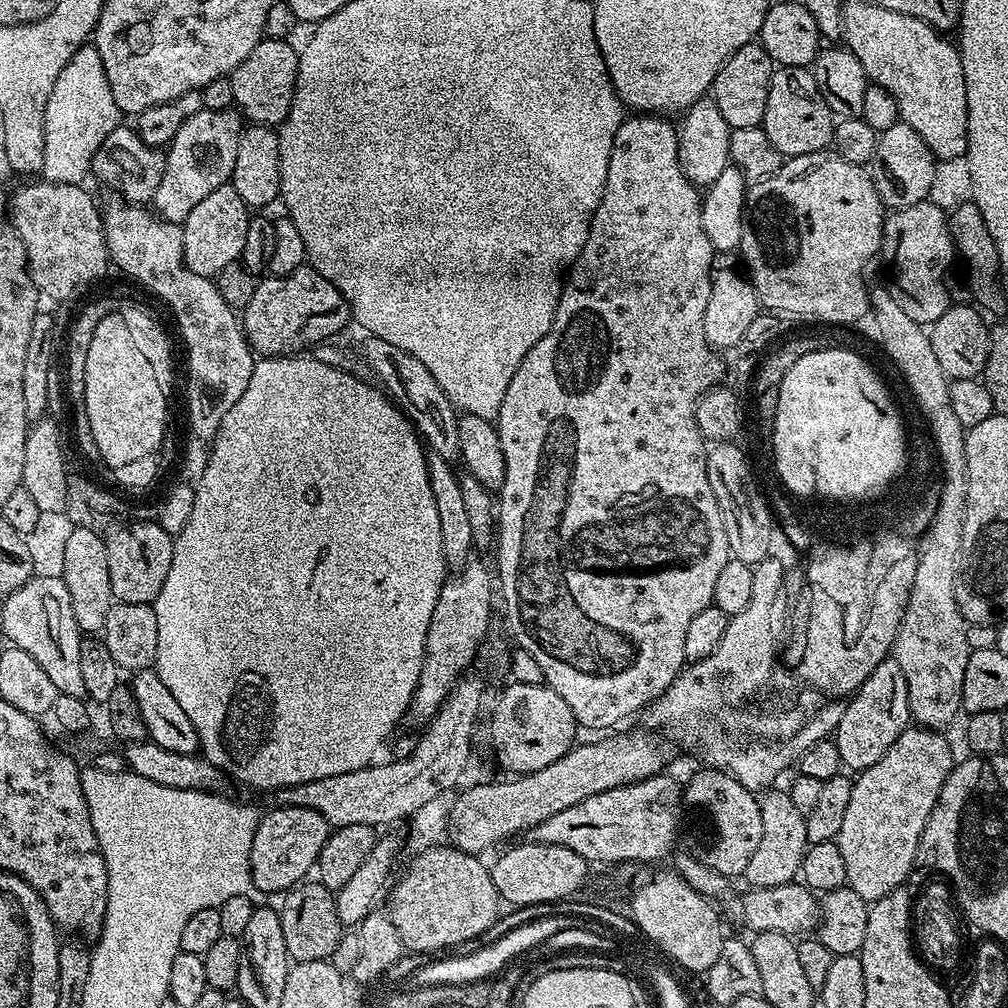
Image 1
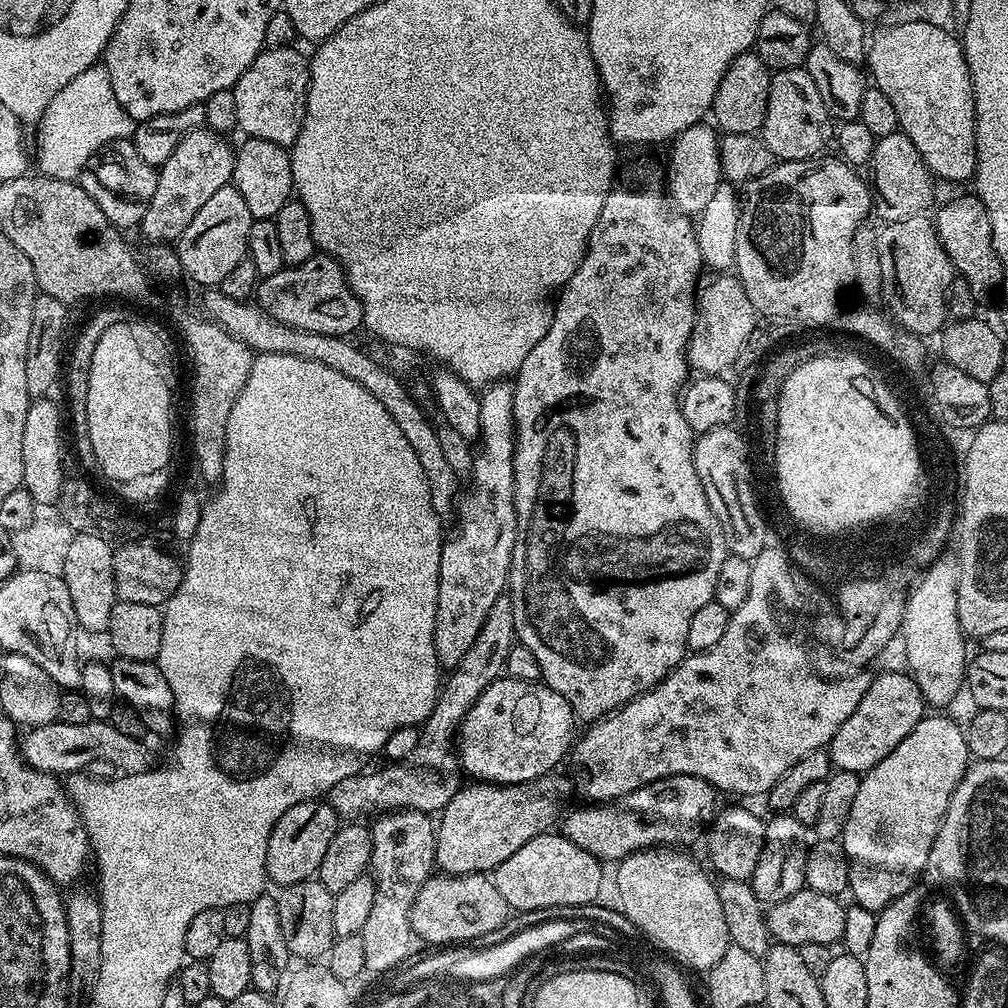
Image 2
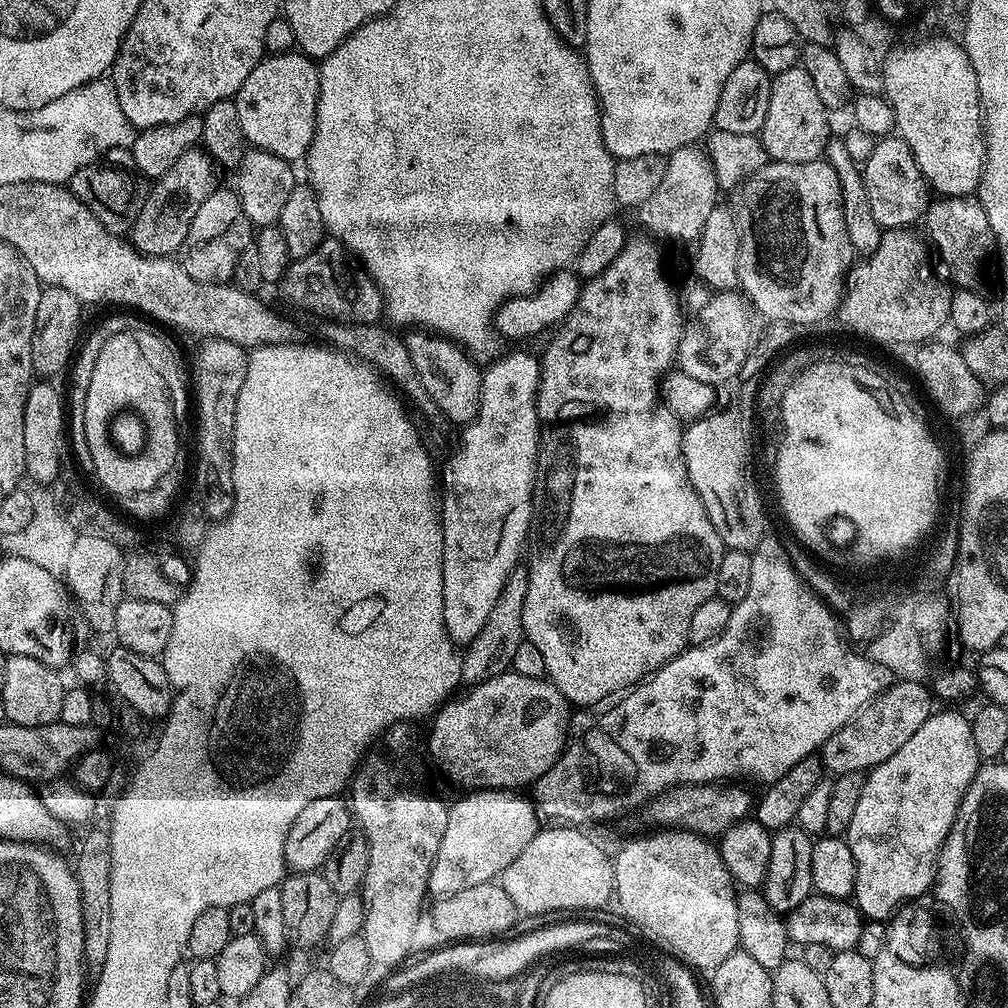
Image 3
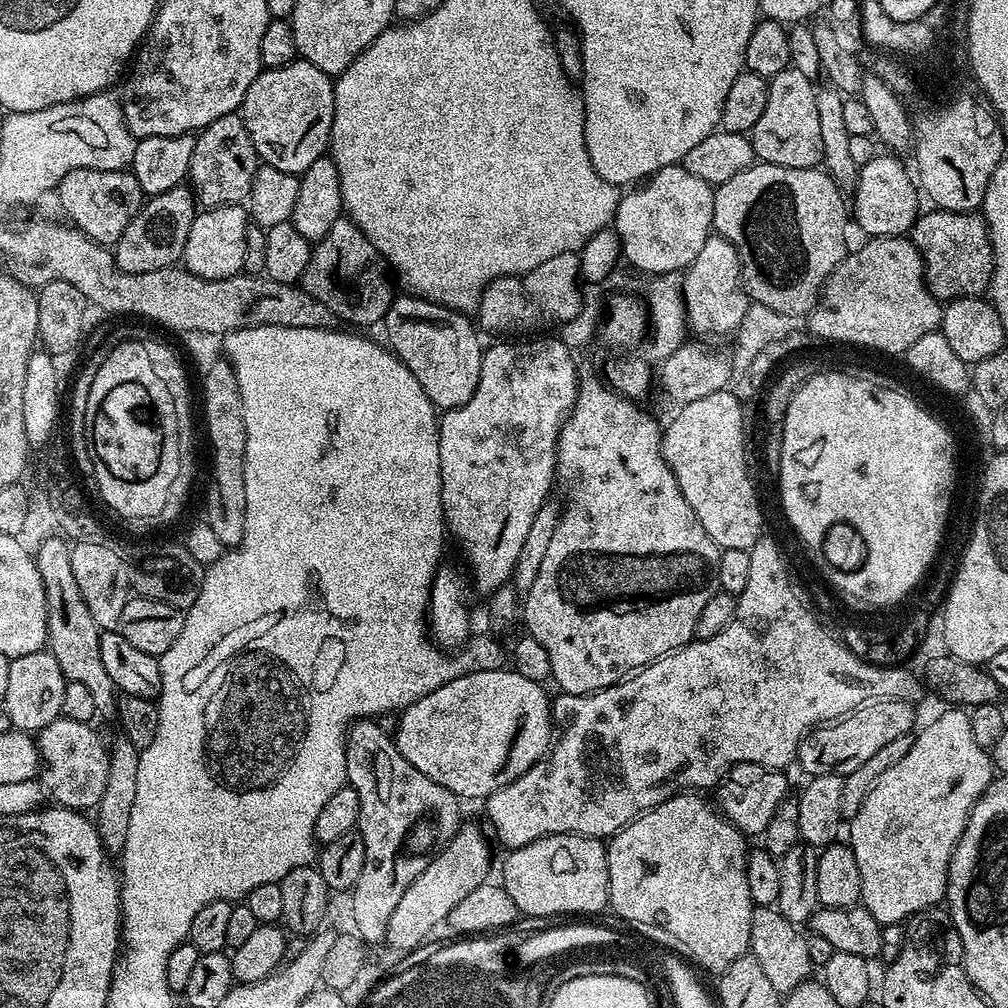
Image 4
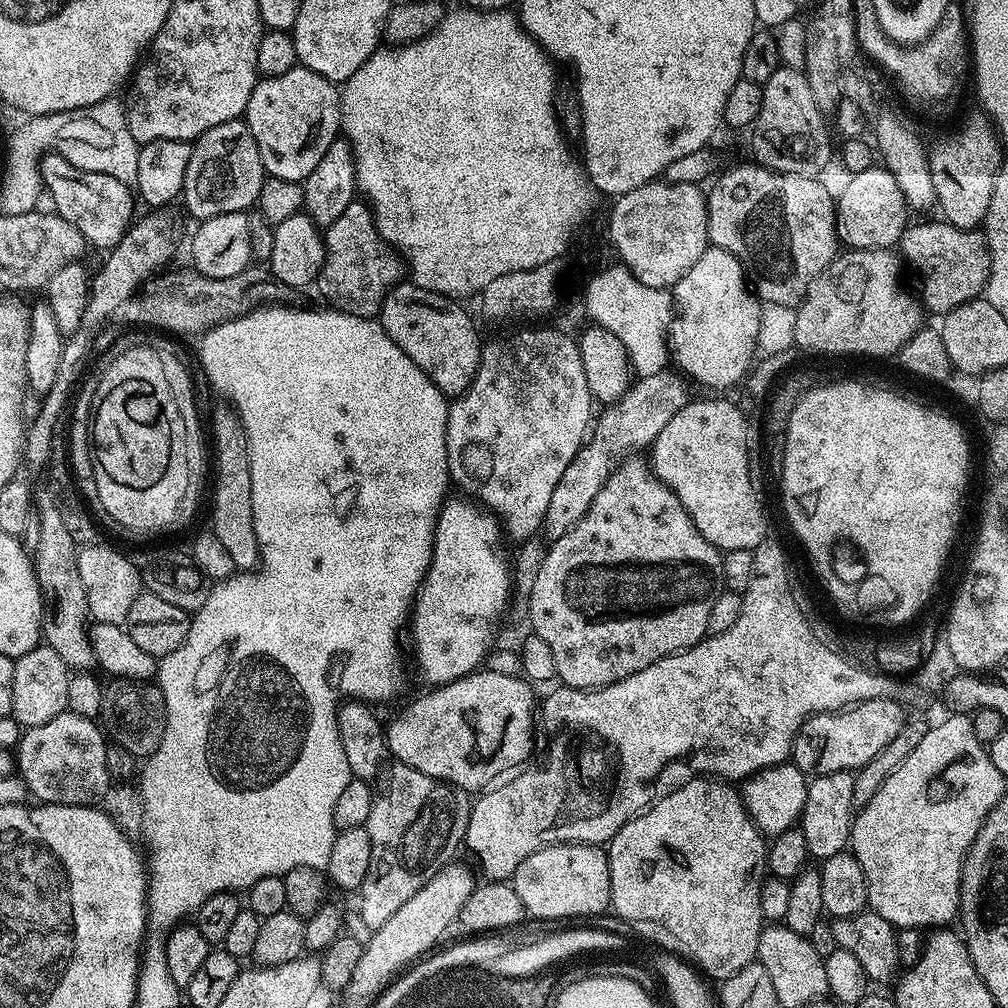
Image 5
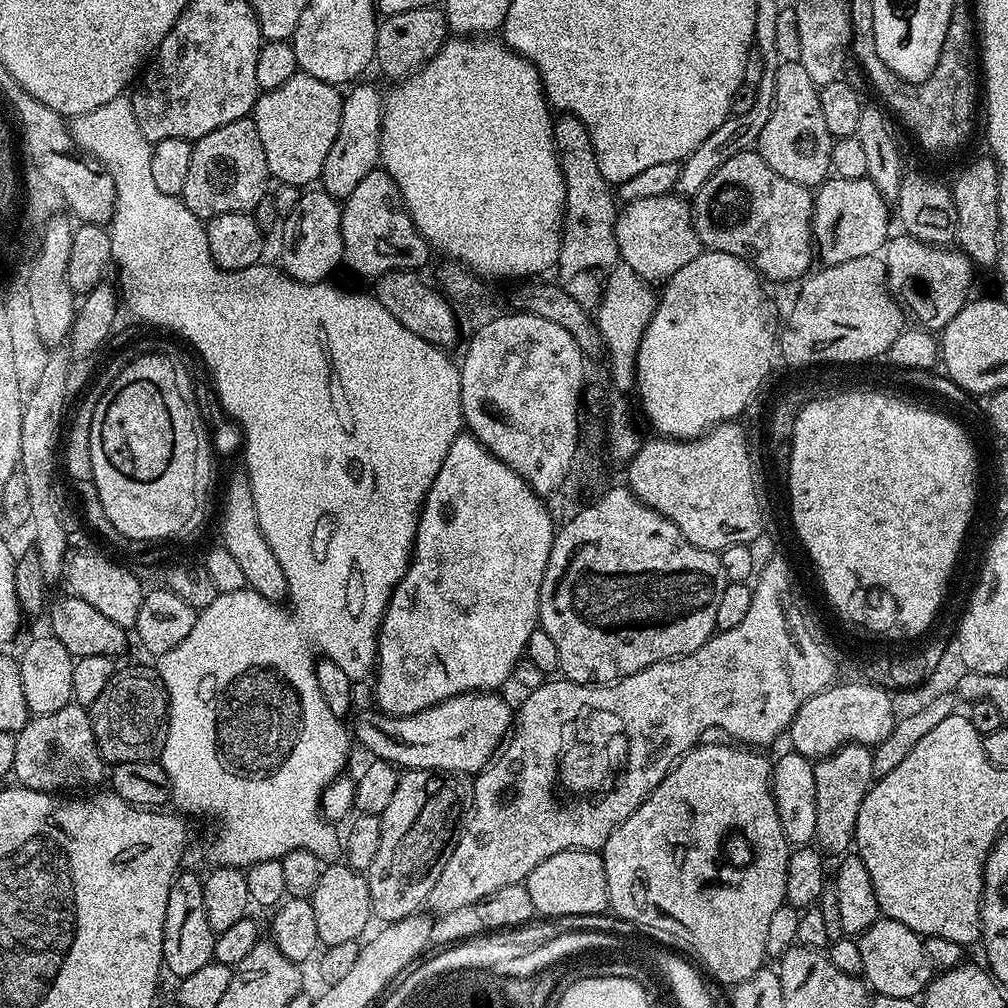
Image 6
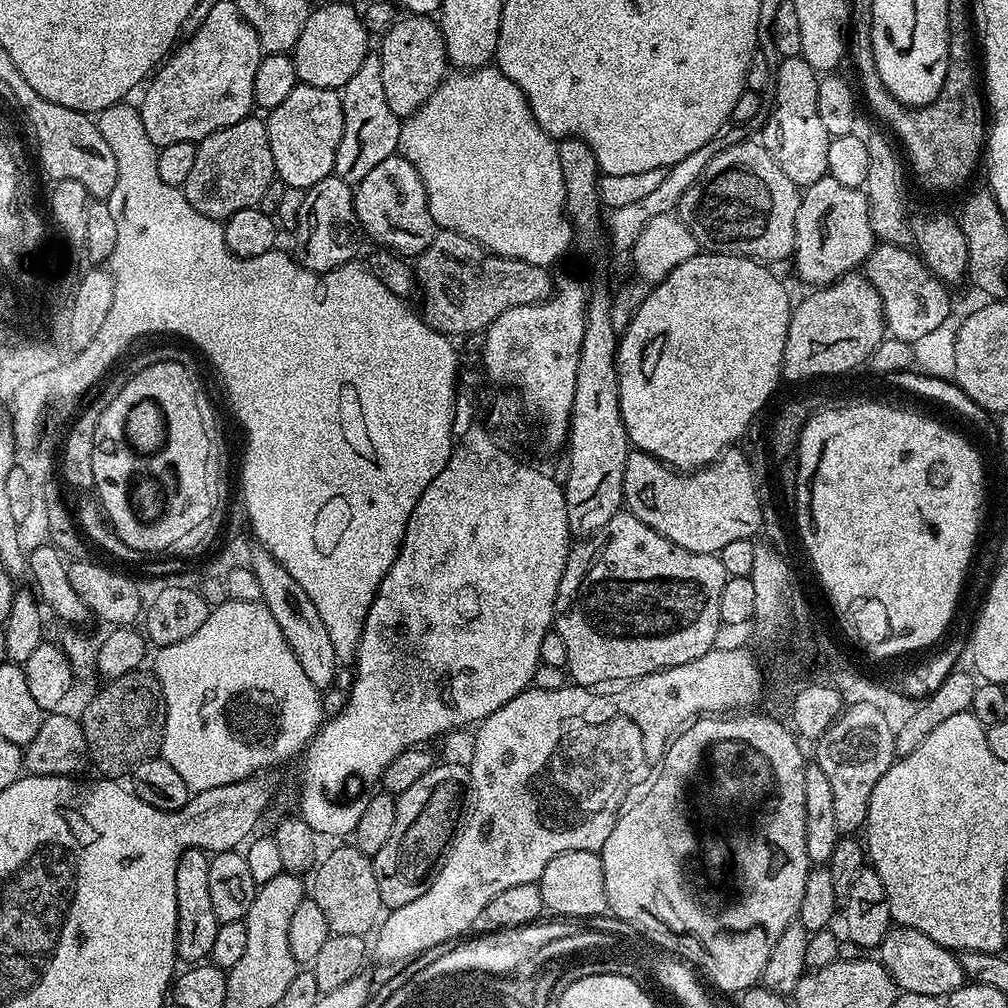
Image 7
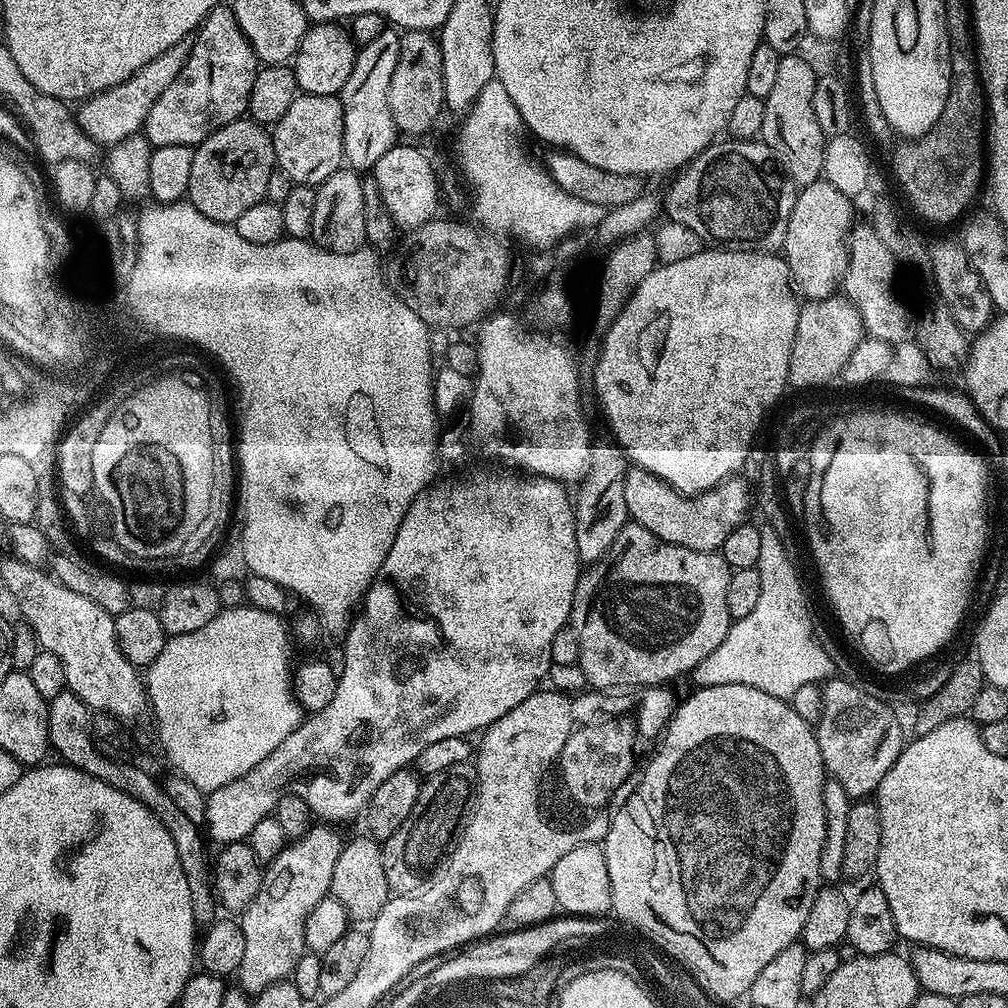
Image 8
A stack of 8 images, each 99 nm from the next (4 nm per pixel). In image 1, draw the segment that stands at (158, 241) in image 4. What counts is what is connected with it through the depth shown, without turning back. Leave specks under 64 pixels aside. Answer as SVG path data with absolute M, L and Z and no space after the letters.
M203 108L178 129L178 134L174 134L166 149L162 182L150 201L155 215L170 224L183 225L190 210L194 210L194 206L198 206L206 194L231 181L242 131L240 120L241 113L236 110Z

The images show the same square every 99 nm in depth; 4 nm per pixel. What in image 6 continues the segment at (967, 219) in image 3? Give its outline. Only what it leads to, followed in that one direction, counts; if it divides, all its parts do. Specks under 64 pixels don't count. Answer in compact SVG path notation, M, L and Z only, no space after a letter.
M907 234L899 235L893 235L882 249L888 290L919 327L943 330L970 299L968 291L972 288L974 265L966 253L955 247L927 244Z

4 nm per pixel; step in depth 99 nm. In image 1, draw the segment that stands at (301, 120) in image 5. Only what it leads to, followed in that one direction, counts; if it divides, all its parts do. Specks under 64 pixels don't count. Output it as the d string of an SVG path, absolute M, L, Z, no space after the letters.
M262 39L232 71L230 79L234 86L235 107L253 124L280 126L288 118L288 109L292 107L292 99L296 93L300 61L299 51L295 47L292 49L288 43L287 39Z

